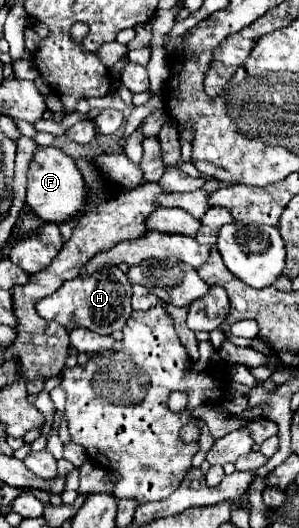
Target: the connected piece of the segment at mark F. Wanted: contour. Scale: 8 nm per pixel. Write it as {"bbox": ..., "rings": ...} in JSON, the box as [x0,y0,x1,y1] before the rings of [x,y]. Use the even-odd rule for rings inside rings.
{"bbox":[26,147,86,221],"rings":[[[36,147],[36,153],[28,167],[28,197],[26,203],[30,209],[40,215],[44,221],[70,221],[86,201],[84,179],[70,155],[58,147]]]}

